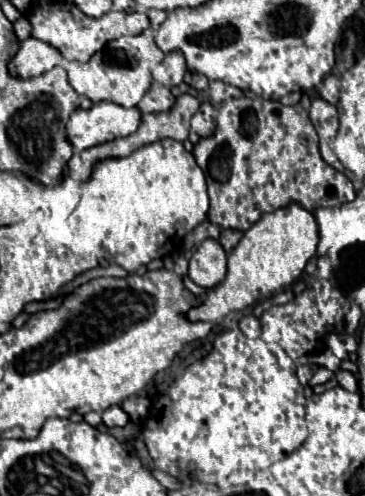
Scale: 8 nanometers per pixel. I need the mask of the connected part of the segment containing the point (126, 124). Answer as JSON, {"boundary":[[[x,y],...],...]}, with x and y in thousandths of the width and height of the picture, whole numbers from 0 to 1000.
{"boundary":[[[307,204],[263,208],[247,220],[208,220],[181,248],[181,280],[208,300],[247,300],[323,276],[345,276],[384,256],[384,224],[345,220]]]}

